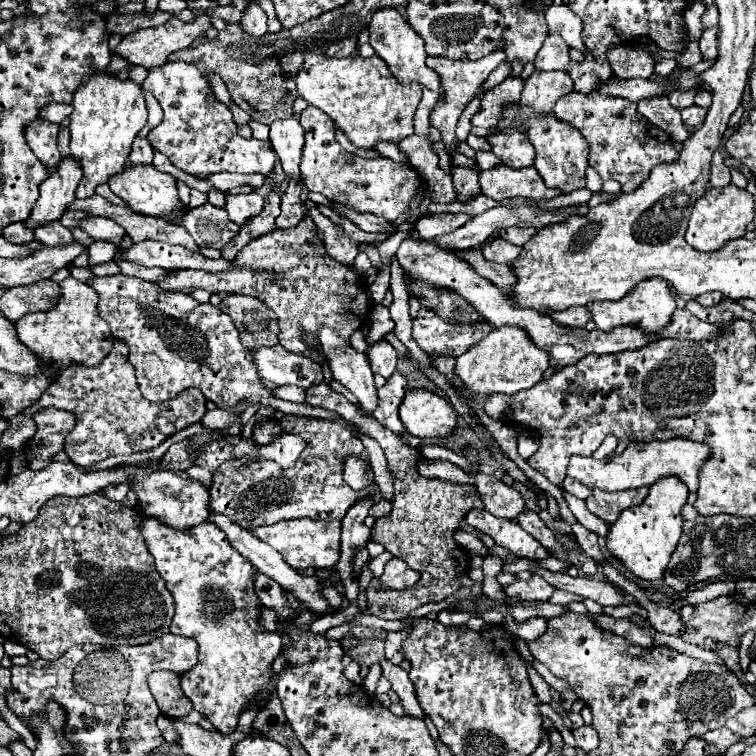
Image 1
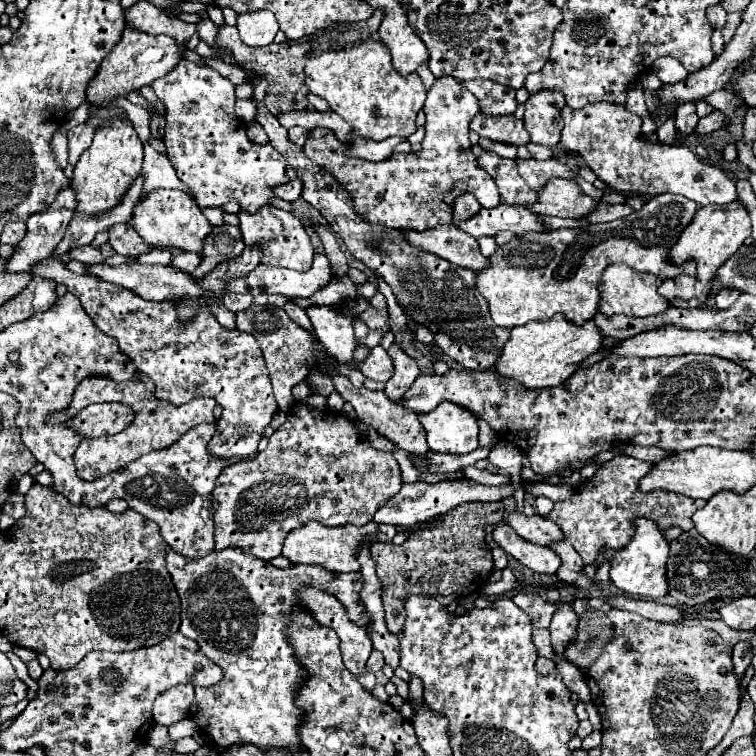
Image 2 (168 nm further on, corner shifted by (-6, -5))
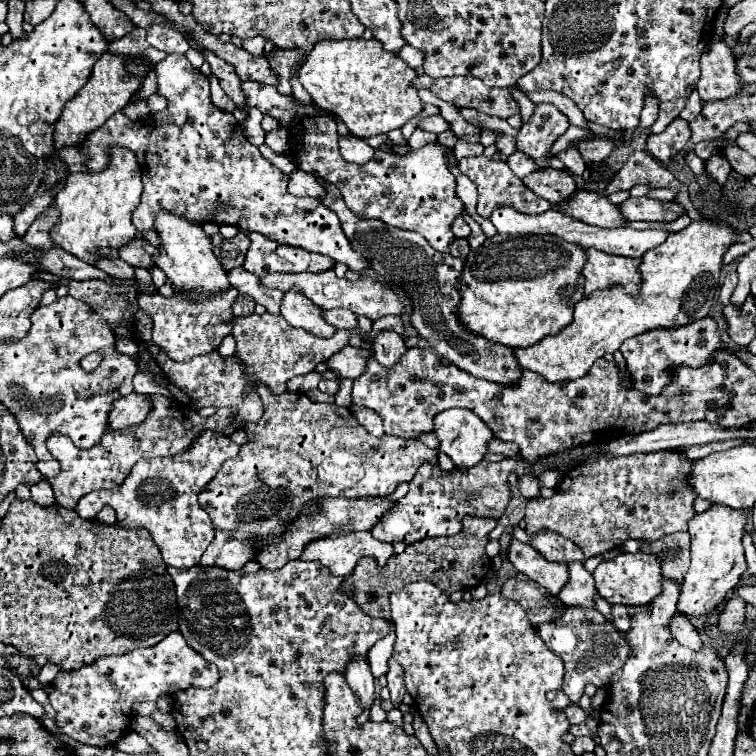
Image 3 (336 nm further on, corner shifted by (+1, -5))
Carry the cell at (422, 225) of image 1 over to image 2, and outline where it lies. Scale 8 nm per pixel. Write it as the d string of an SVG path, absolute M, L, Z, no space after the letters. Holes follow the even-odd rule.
M499 205L493 209L481 209L471 221L463 221L459 225L465 233L479 239L483 235L495 235L499 231L511 231L515 235L523 235L525 231L545 231L541 215L529 211L519 205Z

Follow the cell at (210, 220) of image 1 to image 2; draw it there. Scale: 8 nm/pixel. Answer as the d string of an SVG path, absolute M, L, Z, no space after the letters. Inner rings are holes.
M221 225L213 227L211 237L207 237L207 245L203 249L203 261L197 265L197 269L191 273L195 281L203 279L207 273L211 273L219 263L231 261L239 257L245 249L245 241L239 227L233 225Z

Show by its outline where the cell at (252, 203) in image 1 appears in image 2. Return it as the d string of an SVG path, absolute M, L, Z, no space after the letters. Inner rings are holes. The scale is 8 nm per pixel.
M267 207L259 209L259 213L243 213L239 211L239 221L241 221L241 231L247 247L257 247L261 249L263 265L277 265L277 267L287 267L295 271L307 271L313 265L313 255L315 249L311 245L311 239L299 219L295 219L291 213L281 211L277 207Z

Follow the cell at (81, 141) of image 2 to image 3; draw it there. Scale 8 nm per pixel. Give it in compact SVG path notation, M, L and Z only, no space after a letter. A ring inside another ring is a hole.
M172 53L156 65L156 73L160 79L160 95L166 97L168 101L168 107L164 111L156 113L154 117L150 115L150 119L146 121L148 125L142 125L142 129L122 129L122 125L116 125L116 115L114 115L106 121L106 125L92 131L76 147L80 153L88 157L88 161L84 163L88 171L98 171L98 169L102 171L108 165L108 151L110 151L108 147L112 145L128 147L138 155L138 161L142 167L142 183L144 183L140 205L136 213L132 213L132 225L136 225L138 231L152 229L154 215L160 209L168 209L200 225L206 221L216 221L216 223L234 225L240 231L260 231L266 237L272 237L274 241L328 255L334 261L346 263L356 273L368 267L368 261L362 255L358 255L350 247L350 241L344 237L344 231L340 229L340 221L336 219L336 213L326 209L318 199L302 199L302 197L290 195L286 189L288 175L284 175L276 165L272 165L260 153L252 155L252 149L258 149L258 147L248 143L234 115L220 111L212 103L208 77L200 69L192 67L184 55Z

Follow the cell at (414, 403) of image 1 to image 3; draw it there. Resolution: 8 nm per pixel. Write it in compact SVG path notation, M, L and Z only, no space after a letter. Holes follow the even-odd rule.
M468 409L442 411L436 417L434 433L440 441L440 451L460 469L480 463L486 455L486 443L492 437L486 423Z

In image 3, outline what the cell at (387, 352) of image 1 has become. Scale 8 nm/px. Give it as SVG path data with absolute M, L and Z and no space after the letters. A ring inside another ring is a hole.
M348 345L342 351L338 351L334 357L328 359L328 367L344 379L356 379L368 367L370 357L372 357L372 351Z

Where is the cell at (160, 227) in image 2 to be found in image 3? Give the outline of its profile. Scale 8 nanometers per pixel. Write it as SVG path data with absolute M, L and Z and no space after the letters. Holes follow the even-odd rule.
M160 211L154 217L154 231L158 233L160 247L158 247L158 253L152 255L152 259L172 281L176 291L208 295L208 293L224 291L228 287L228 275L224 267L220 265L220 261L214 257L212 241L200 225L186 221L186 217L180 217L168 211Z

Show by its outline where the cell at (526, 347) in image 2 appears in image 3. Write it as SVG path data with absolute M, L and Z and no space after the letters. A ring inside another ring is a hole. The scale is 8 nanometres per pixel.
M698 219L686 229L670 233L668 239L642 257L640 297L632 299L624 289L596 291L574 307L574 321L554 337L544 337L528 349L514 349L522 369L542 375L546 381L574 381L584 377L592 363L604 353L614 353L624 339L660 329L682 327L708 315L720 289L722 255L734 243L750 241L748 231L738 231L718 219Z

